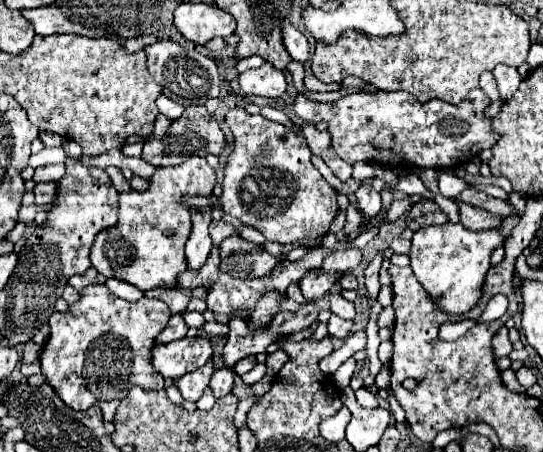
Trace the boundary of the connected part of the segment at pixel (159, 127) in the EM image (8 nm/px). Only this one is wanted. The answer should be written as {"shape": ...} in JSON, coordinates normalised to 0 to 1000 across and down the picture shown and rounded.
{"shape":[[[293,250],[293,254],[289,254],[289,268],[284,272],[282,303],[285,303],[285,308],[297,308],[297,303],[304,299],[304,292],[308,292],[315,270],[313,263],[308,263]]]}

